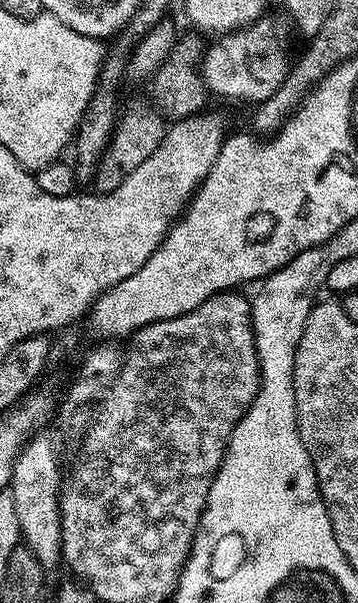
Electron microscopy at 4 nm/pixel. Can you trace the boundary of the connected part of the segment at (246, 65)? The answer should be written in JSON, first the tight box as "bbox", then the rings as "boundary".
{"bbox":[203,16,291,102],"boundary":[[[262,16],[244,28],[226,33],[213,47],[208,47],[203,59],[204,84],[215,95],[238,98],[241,102],[265,102],[277,91],[283,72],[291,66],[285,59],[285,26],[277,18]]]}

